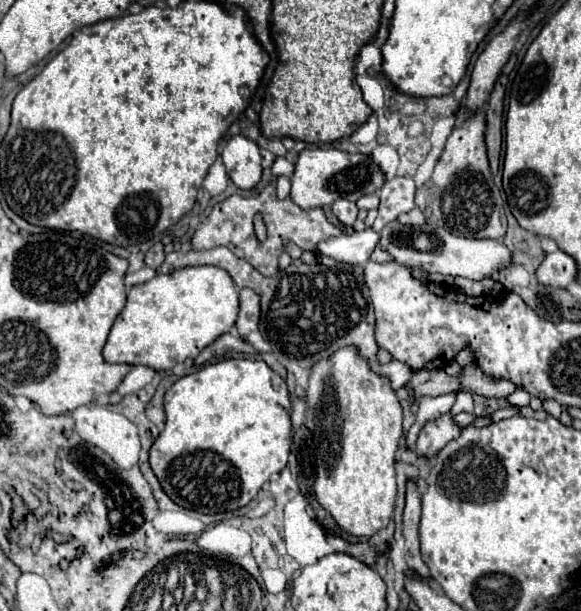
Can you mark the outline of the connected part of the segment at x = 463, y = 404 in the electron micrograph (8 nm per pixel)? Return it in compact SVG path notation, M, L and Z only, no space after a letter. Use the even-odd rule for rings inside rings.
M458 392L456 402L454 402L450 414L460 414L460 412L472 412L472 394Z

